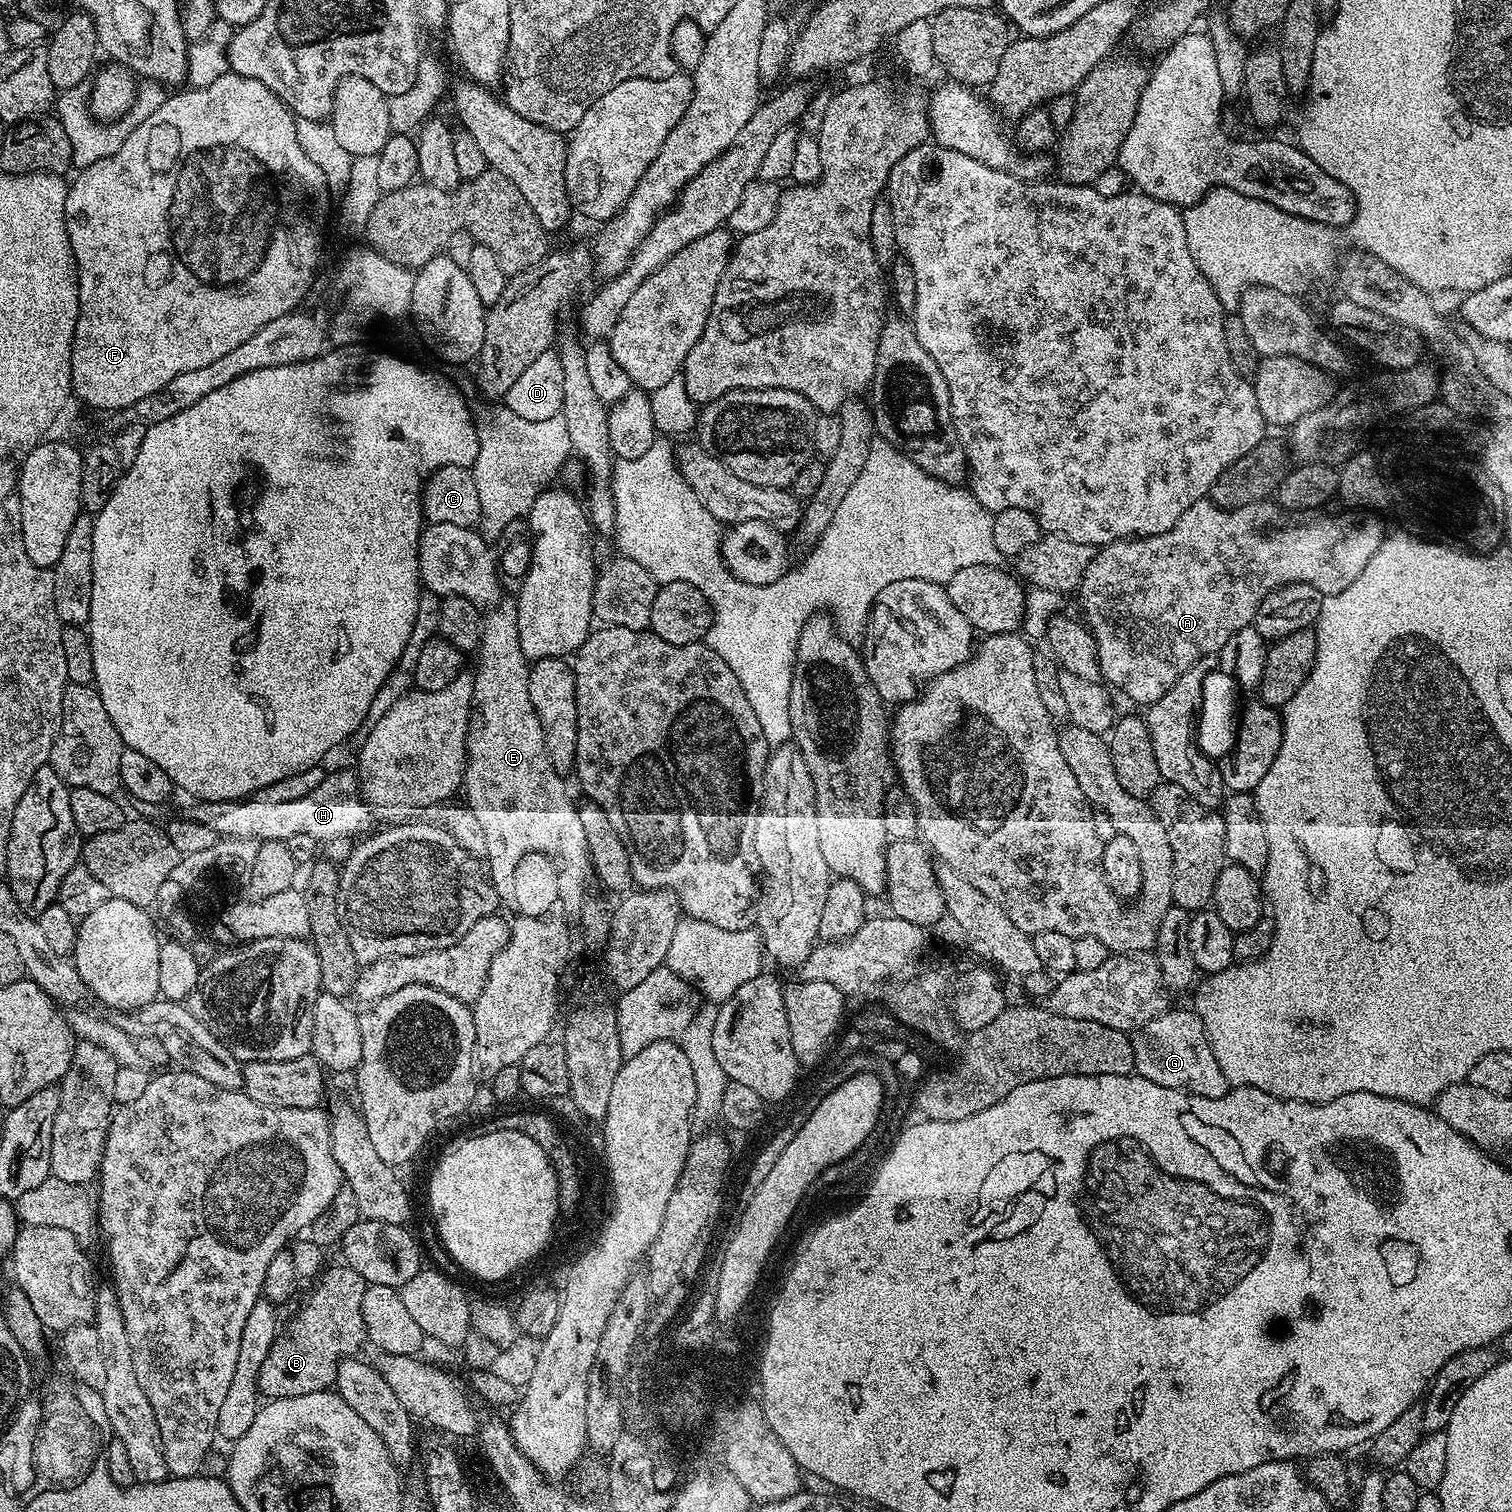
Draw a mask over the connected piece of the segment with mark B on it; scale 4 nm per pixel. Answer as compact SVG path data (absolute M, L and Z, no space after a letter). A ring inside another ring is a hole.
M337 1262L330 1268L319 1277L320 1285L305 1298L296 1317L277 1335L268 1357L262 1362L258 1374L261 1397L277 1400L329 1391L336 1382L336 1365L355 1357L359 1353L356 1351L365 1347L368 1335L362 1322L362 1294L366 1294L368 1285L362 1274L350 1270L346 1263Z

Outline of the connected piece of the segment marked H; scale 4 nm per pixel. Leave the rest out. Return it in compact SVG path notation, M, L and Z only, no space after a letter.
M329 771L324 781L314 786L314 790L306 794L306 798L294 798L291 802L266 802L263 798L245 798L222 802L205 800L193 805L193 808L186 812L187 819L202 822L202 826L214 830L217 837L257 842L286 842L297 834L307 834L318 842L340 840L343 836L352 836L355 832L362 831L371 822L373 812L361 793L360 781L355 771Z

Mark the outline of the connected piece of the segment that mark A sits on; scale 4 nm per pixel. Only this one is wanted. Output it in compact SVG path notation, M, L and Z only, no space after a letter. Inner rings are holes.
M1205 498L1194 502L1194 506L1190 506L1190 510L1186 510L1186 514L1182 514L1182 518L1178 518L1175 526L1162 534L1141 536L1130 540L1115 540L1113 544L1103 545L1090 562L1090 566L1086 566L1086 574L1082 574L1082 582L1078 589L1080 608L1084 611L1085 616L1083 619L1096 643L1101 677L1117 693L1119 693L1118 691L1125 692L1134 703L1141 704L1141 706L1153 704L1158 702L1158 698L1162 698L1162 694L1166 694L1166 690L1170 690L1170 686L1174 686L1174 682L1178 682L1178 678L1182 678L1182 674L1186 674L1186 670L1190 670L1190 666L1194 666L1194 662L1207 656L1216 656L1222 650L1222 646L1226 646L1226 642L1235 640L1243 628L1249 627L1256 619L1258 606L1275 588L1281 588L1287 584L1309 584L1314 586L1314 590L1320 592L1321 597L1333 596L1346 590L1346 586L1350 586L1350 582L1354 582L1358 578L1358 574L1362 574L1362 570L1366 570L1366 562L1370 562L1370 558L1374 558L1374 554L1378 554L1378 548L1382 546L1386 529L1372 517L1375 516L1372 514L1352 515L1356 517L1347 516L1347 514L1316 515L1320 514L1312 510L1289 512L1288 509L1280 507L1279 503L1273 502L1271 499L1229 510L1219 508L1211 498Z

